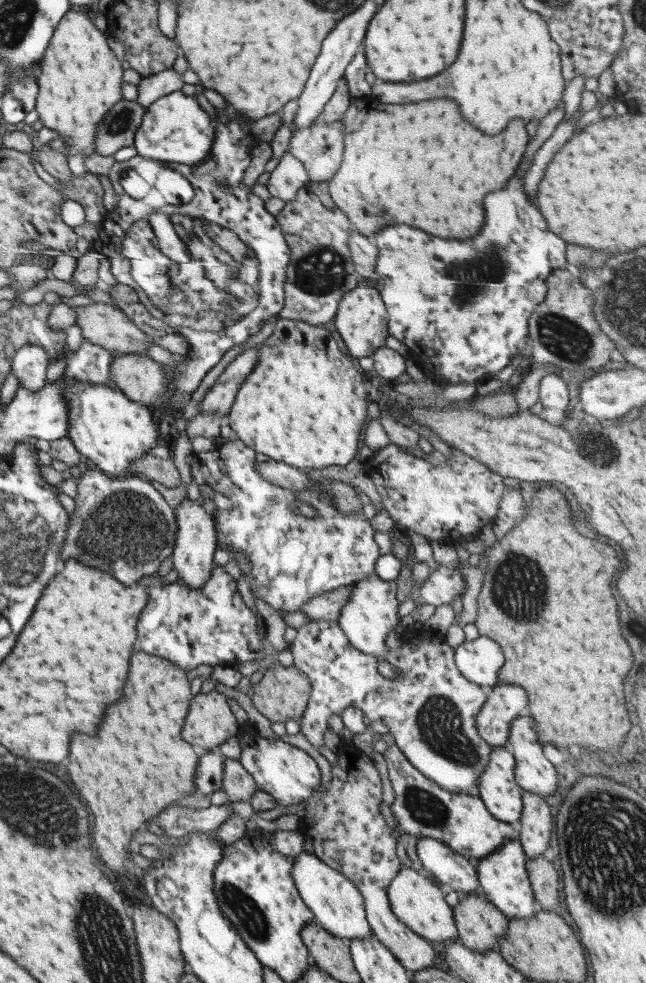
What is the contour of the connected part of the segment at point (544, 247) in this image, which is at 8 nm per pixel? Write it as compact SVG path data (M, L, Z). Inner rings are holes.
M521 172L519 180L515 176L503 190L485 196L485 224L473 240L441 240L403 224L381 228L372 237L377 247L375 273L378 275L373 285L387 311L388 335L407 346L408 354L435 384L491 379L511 362L512 356L527 356L530 350L527 320L545 296L545 279L555 269L568 268L566 243L547 228L537 204L527 200L523 175Z

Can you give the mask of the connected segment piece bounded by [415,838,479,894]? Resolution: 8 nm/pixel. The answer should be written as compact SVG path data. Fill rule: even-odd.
M419 838L415 844L415 852L422 868L440 883L450 886L453 891L471 894L477 890L479 881L472 860L431 838Z

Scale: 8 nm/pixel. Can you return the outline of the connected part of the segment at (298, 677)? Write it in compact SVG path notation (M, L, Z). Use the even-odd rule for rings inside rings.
M280 664L262 670L258 684L254 685L250 701L269 722L300 718L307 706L309 681L304 672L294 665Z

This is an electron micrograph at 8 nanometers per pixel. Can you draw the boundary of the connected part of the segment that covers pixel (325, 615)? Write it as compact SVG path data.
M349 586L332 589L301 604L299 612L305 613L313 622L319 620L337 621L341 608L347 604L349 596L351 596L351 587Z

